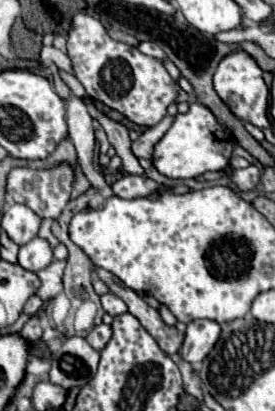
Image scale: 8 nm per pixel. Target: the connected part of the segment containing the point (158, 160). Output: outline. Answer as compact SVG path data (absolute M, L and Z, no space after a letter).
M191 103L189 113L177 115L165 137L155 145L153 165L159 173L171 179L191 179L199 177L207 171L219 171L227 167L233 153L233 141L227 131L219 125L219 121L207 111L207 107L199 103Z

